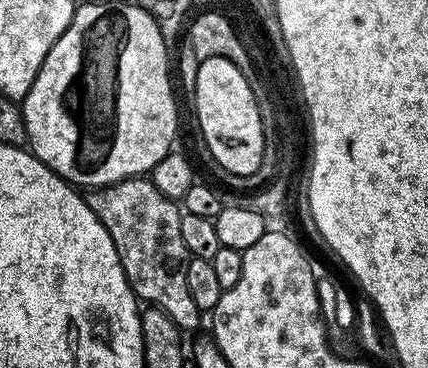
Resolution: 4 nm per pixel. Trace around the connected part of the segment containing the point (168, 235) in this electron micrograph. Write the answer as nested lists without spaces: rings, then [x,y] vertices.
[[[148,176],[89,189],[86,201],[106,232],[110,232],[126,280],[137,299],[149,307],[161,309],[181,331],[198,329],[202,312],[194,304],[190,288],[186,288],[190,255],[186,244],[182,244],[182,232],[178,228],[181,207],[173,199],[162,196]]]

